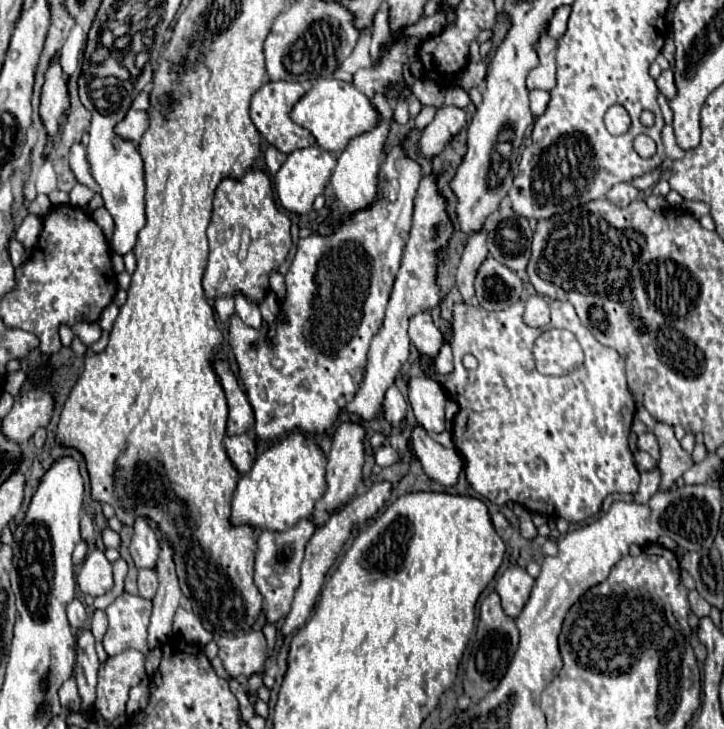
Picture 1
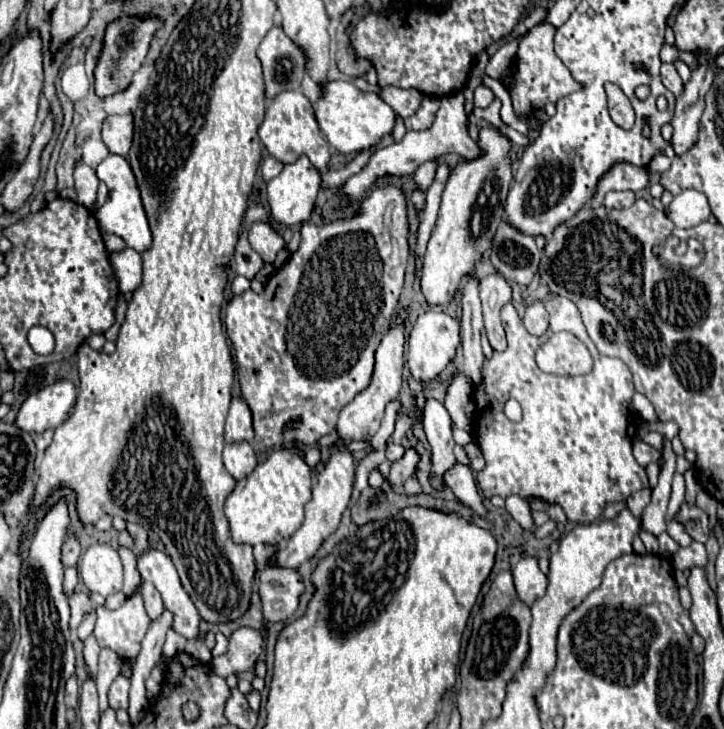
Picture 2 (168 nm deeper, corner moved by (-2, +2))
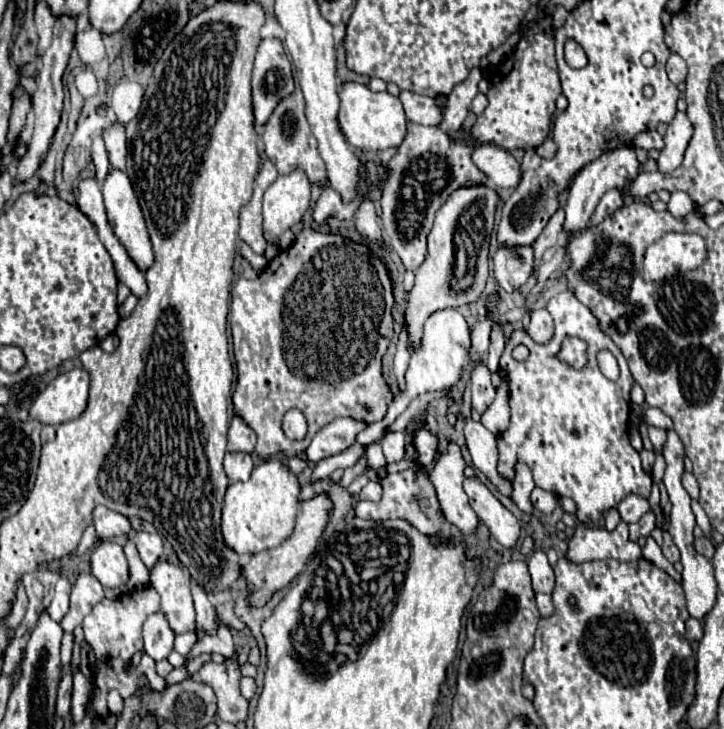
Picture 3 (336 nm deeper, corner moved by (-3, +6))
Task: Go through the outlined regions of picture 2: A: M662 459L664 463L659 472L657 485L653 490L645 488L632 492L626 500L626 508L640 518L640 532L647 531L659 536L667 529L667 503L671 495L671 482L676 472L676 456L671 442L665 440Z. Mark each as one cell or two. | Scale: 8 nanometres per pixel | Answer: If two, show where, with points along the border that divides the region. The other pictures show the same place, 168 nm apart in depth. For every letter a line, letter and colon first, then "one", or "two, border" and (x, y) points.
A: two, border (652, 490), (650, 501), (642, 510), (640, 518)

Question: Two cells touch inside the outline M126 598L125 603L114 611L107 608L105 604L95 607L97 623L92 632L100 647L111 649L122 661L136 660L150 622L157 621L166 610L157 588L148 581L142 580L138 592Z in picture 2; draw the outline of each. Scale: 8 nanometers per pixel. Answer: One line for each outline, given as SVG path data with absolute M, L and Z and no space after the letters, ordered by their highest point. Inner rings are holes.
M142 580L138 592L141 593L143 597L144 607L150 622L157 621L166 610L157 588L155 588L155 585L152 585L152 583Z
M141 593L126 598L114 611L105 604L95 607L97 623L92 632L100 647L111 649L122 661L136 660L150 625Z

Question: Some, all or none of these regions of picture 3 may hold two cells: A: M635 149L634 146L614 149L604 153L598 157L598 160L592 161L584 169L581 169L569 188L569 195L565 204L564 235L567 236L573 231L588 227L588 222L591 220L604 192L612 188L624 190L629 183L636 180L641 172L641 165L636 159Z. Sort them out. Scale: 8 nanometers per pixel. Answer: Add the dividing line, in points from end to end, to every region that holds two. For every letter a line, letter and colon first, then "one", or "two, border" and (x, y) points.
A: one

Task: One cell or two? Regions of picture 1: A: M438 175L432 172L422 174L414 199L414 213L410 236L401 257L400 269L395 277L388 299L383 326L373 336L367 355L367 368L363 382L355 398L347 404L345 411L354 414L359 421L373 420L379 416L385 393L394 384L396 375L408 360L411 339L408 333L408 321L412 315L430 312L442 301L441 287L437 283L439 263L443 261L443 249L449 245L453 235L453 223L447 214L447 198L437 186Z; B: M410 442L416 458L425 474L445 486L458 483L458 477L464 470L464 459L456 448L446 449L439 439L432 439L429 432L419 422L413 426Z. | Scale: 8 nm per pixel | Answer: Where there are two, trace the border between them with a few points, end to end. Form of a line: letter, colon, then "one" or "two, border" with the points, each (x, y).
A: one
B: one

